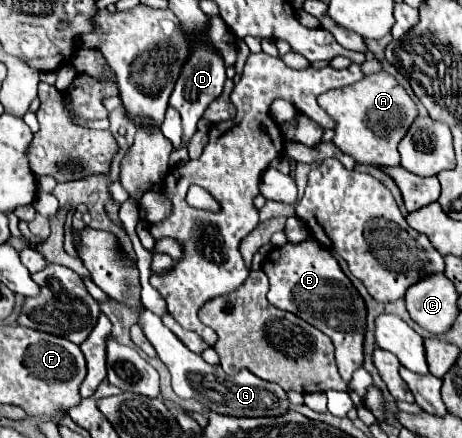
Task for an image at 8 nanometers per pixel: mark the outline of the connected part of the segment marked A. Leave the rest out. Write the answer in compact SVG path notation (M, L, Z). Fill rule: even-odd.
M385 71L365 75L359 83L331 89L319 97L319 105L325 107L327 115L335 121L335 137L331 139L343 153L351 155L355 163L397 167L399 151L397 145L407 135L407 127L415 121L417 105L397 79Z

